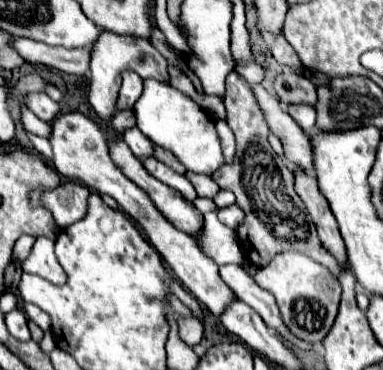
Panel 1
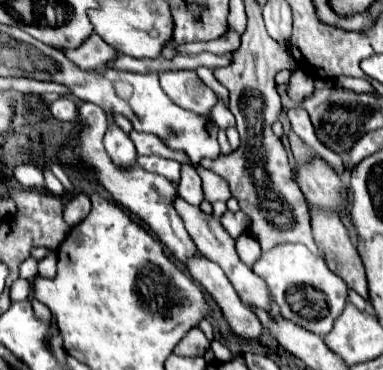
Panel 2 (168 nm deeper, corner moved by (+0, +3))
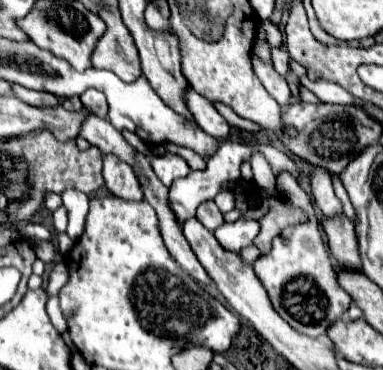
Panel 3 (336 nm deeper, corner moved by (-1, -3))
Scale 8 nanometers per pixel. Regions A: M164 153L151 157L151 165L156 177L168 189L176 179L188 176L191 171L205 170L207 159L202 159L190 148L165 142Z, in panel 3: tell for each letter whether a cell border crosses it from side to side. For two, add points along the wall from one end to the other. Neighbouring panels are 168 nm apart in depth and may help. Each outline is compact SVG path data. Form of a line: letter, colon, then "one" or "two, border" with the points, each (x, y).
A: two, border (165, 151), (178, 154), (191, 170)

